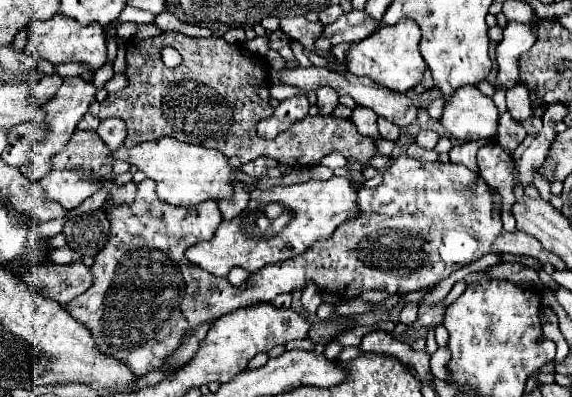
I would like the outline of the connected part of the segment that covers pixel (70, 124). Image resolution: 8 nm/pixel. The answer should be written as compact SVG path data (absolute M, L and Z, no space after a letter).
M65 77L63 79L63 85L59 87L59 91L55 93L55 97L51 101L47 101L43 105L43 111L45 111L45 125L47 125L47 135L45 139L35 145L35 149L31 149L31 155L29 159L19 167L19 171L29 179L29 181L37 181L39 177L45 177L45 173L51 171L51 163L49 159L59 153L63 149L63 145L67 145L67 141L71 139L77 123L83 119L83 115L87 113L89 105L95 101L95 85L91 83L85 83L81 77Z

